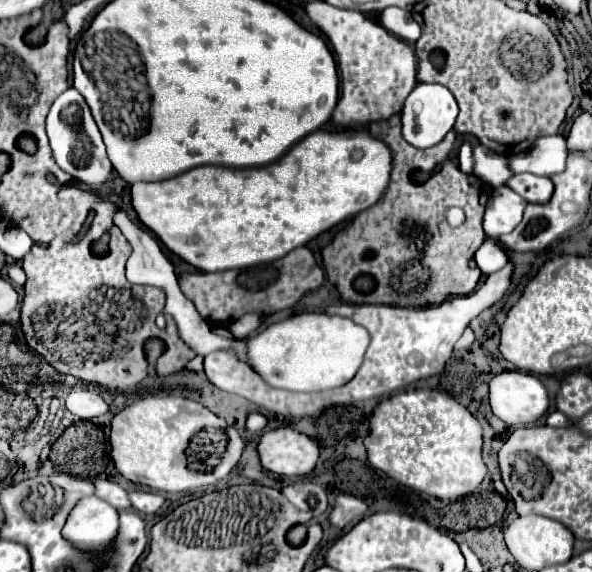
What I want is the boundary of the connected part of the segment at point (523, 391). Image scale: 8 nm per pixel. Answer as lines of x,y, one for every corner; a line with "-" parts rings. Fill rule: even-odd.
508,370
508,372
502,372
502,374
492,378
492,382
490,382
490,406
492,406
492,412
502,422
506,422
510,428
518,428
518,426
528,426
528,424
536,422
538,418
542,418
548,412
550,398
546,394
544,384
536,376

